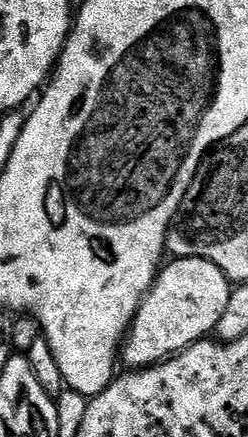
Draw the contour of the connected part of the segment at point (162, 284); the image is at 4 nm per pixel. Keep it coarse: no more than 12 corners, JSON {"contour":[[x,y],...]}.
{"contour":[[179,257],[158,272],[123,342],[130,370],[206,340],[231,282]]}

